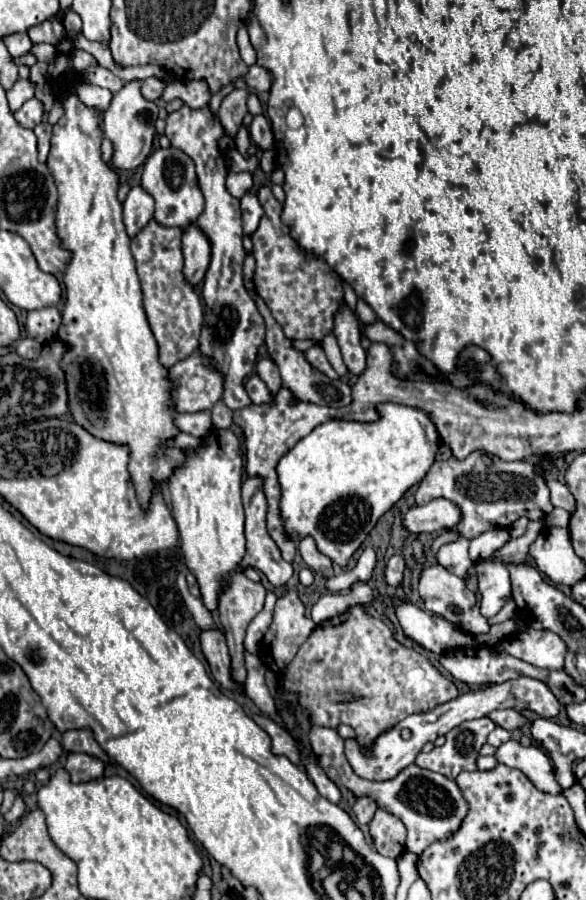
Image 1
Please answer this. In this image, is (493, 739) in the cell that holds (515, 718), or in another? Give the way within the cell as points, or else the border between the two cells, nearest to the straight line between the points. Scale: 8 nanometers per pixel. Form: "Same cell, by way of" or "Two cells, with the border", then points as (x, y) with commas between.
Two cells, with the border (497, 726), (503, 727), (504, 729), (507, 729), (508, 731), (514, 733)

